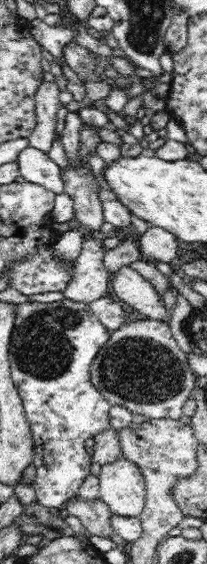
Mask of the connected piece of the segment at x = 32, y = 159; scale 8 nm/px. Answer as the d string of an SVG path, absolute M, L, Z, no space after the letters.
M29 145L20 151L17 162L20 175L26 181L41 185L58 197L65 193L62 170L46 152Z

